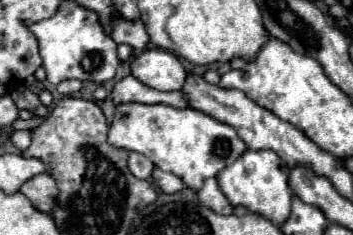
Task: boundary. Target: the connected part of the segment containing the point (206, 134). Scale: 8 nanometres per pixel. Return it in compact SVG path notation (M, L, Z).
M165 103L119 105L115 109L107 141L113 147L149 157L155 167L181 177L189 189L199 189L207 177L217 177L247 149L245 141L231 125L221 123L193 107L173 107Z

